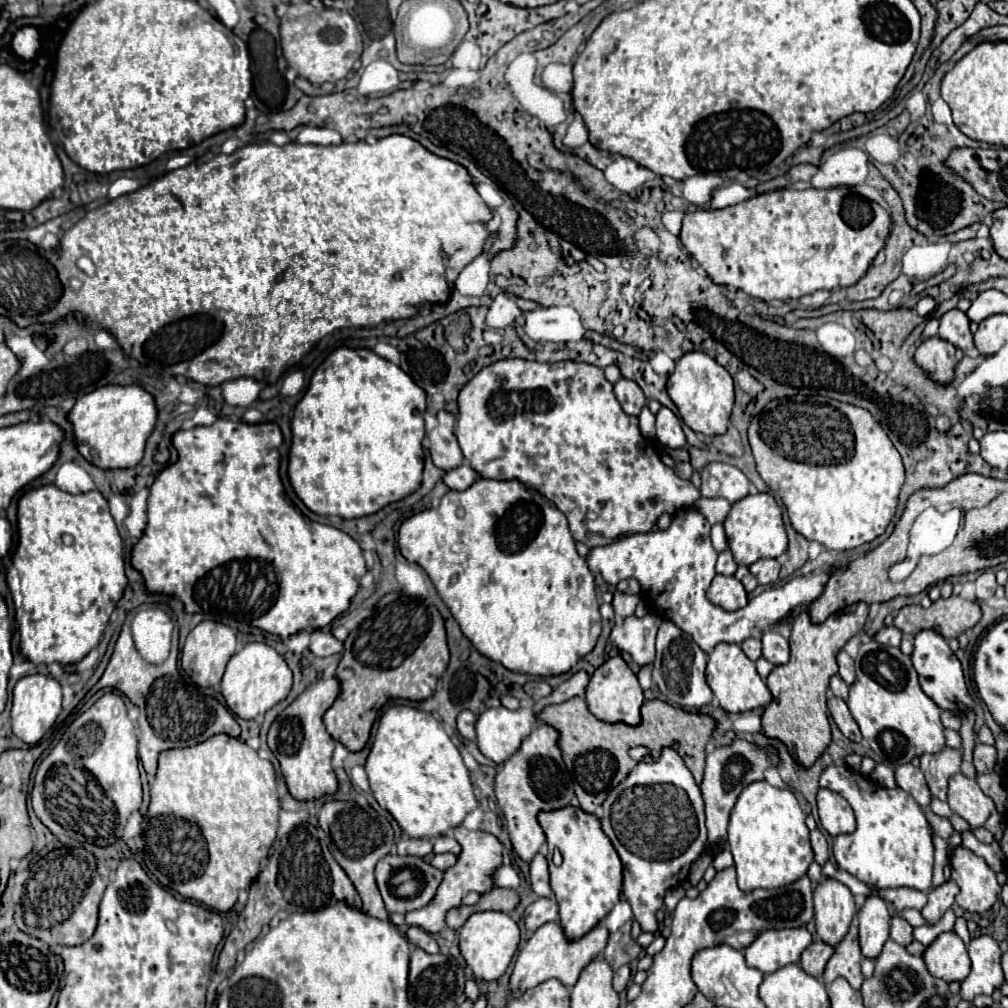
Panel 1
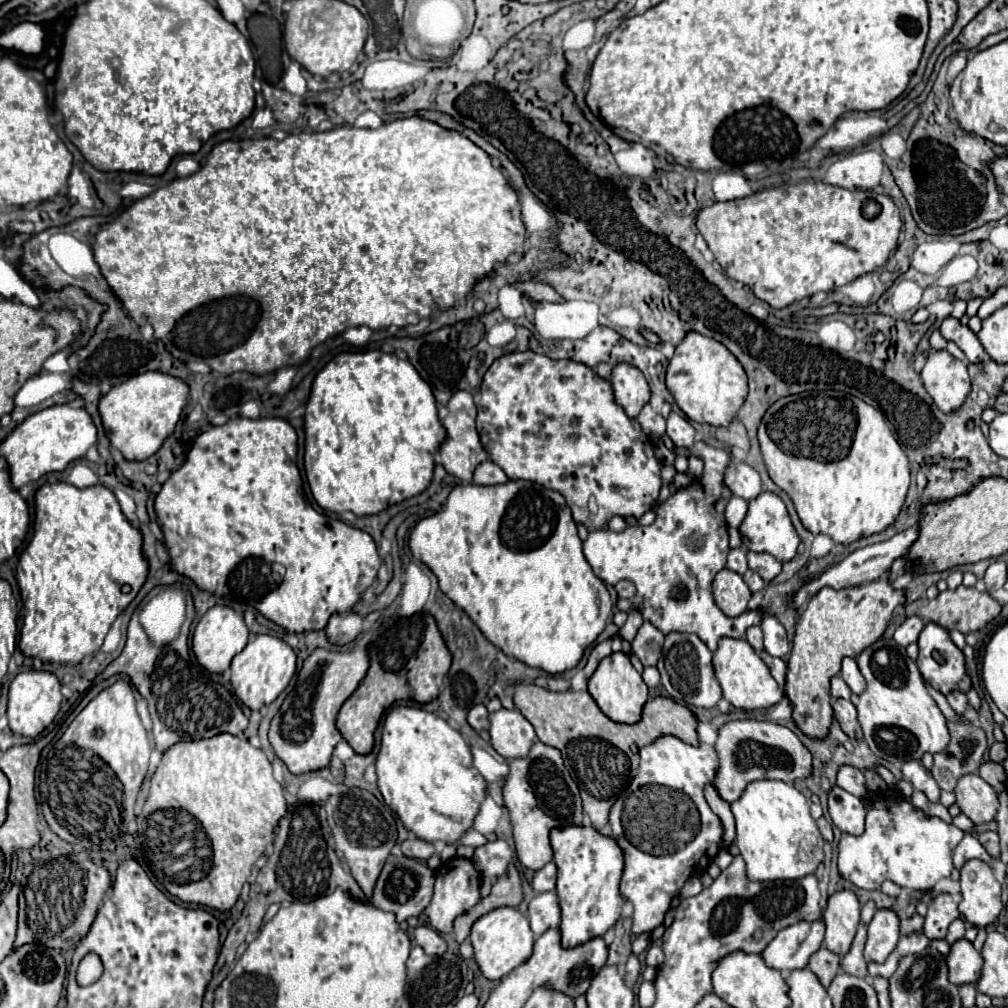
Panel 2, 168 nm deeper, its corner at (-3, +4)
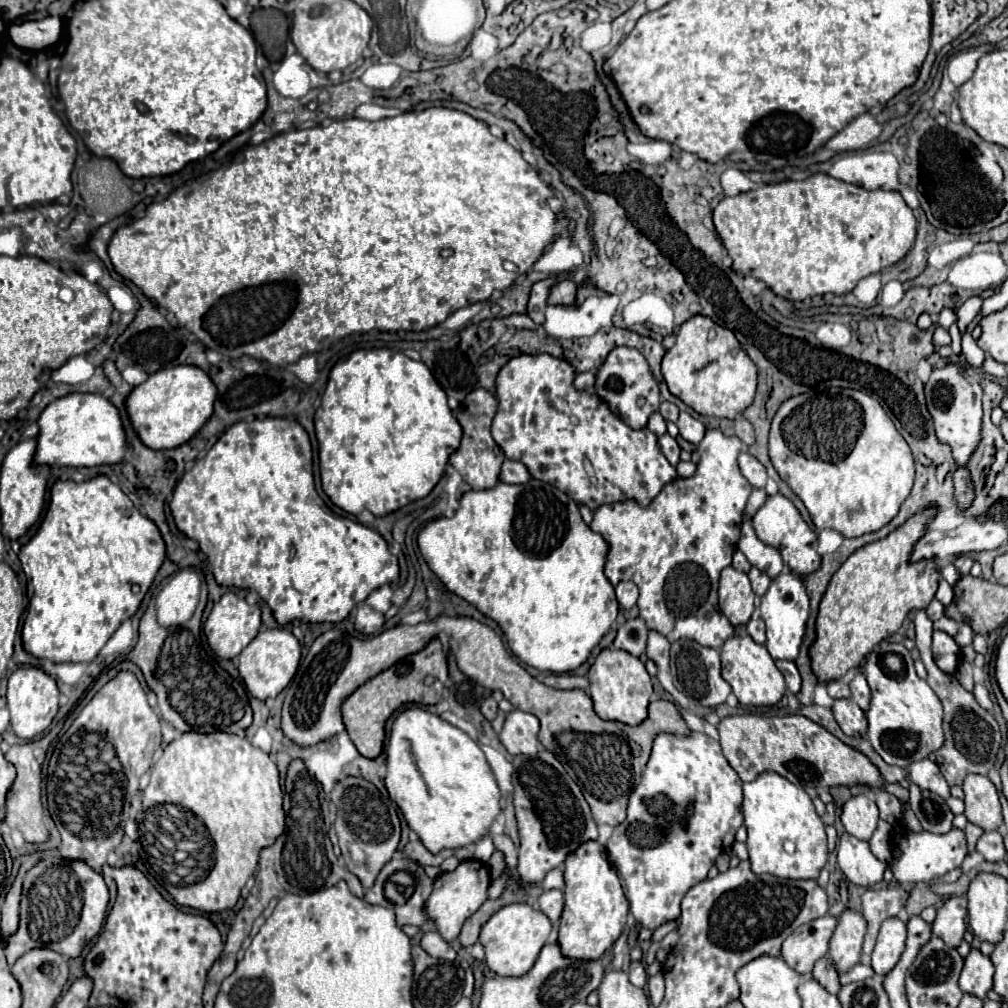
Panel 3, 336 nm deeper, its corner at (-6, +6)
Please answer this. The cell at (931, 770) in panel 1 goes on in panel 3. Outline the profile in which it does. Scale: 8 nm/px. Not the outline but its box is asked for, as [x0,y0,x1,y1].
[914,611,1000,785]

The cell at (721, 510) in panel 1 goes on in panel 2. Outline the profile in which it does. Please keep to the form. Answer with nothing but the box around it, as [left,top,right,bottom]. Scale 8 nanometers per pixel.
[725,497,747,527]

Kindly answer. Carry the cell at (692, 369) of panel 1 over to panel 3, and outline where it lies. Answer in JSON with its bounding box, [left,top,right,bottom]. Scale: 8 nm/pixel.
[662,315,756,419]

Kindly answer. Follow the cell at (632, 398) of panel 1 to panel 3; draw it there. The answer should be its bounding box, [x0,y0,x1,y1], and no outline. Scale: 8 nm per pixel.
[594,347,660,429]

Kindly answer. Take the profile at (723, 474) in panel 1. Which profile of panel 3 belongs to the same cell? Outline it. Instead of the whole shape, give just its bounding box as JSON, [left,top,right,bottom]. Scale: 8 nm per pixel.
[738,453,768,489]

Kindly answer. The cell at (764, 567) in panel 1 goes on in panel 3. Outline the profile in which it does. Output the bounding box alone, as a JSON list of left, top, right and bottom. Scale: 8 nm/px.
[738,521,782,577]

